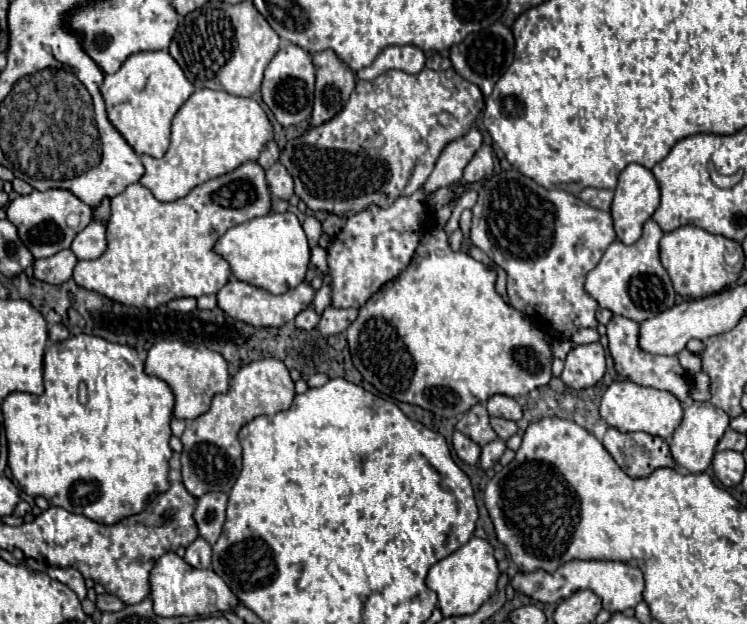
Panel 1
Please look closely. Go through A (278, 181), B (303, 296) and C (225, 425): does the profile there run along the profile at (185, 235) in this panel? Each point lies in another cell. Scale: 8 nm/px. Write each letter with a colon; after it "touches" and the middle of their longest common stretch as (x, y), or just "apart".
A: touches (267, 185)
B: touches (224, 285)
C: apart

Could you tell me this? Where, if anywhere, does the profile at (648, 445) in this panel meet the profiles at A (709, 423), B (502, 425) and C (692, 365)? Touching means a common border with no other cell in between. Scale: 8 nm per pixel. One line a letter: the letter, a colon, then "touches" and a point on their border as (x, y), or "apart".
A: touches (671, 453)
B: apart
C: apart

